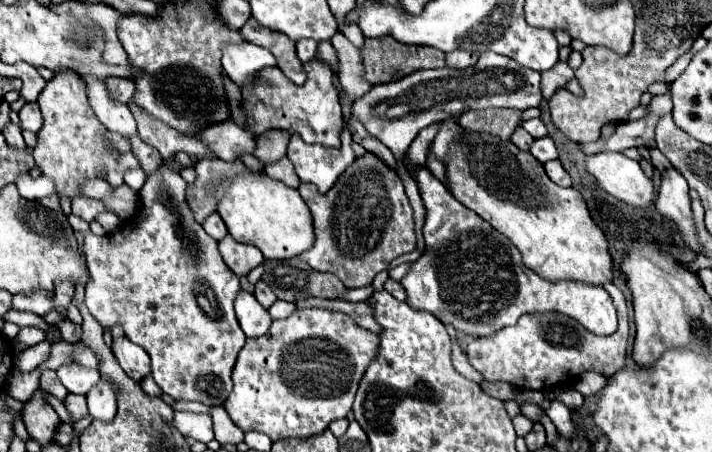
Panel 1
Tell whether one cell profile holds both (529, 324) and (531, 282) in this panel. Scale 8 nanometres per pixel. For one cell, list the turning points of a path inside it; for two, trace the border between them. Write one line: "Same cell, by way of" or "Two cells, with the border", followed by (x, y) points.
Two cells, with the border (491, 335), (504, 327), (516, 324), (522, 318), (522, 315), (527, 315), (528, 313), (558, 312), (569, 317)

